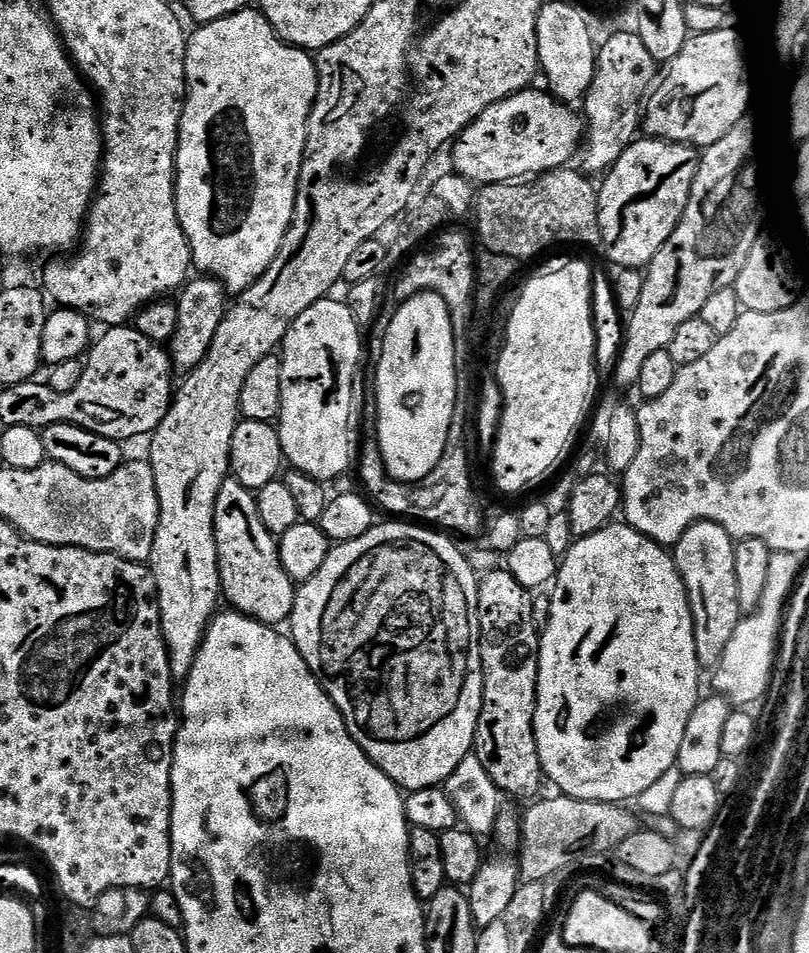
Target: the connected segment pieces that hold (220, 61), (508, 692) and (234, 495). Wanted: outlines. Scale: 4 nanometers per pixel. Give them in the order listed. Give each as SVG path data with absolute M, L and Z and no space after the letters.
M241 10L230 14L222 18L221 20L215 20L209 24L199 25L195 29L197 32L187 37L186 47L184 50L184 87L186 89L184 93L184 107L180 110L180 137L176 143L176 175L175 175L175 204L177 220L180 223L182 230L184 231L184 237L188 240L189 250L191 252L191 267L196 268L197 273L203 274L205 277L212 277L218 283L222 284L229 293L239 294L245 292L248 287L251 286L258 279L262 273L268 269L270 262L274 258L274 254L278 252L282 244L282 238L286 234L288 229L288 223L292 220L292 201L294 199L294 156L292 160L292 147L297 147L298 144L298 128L296 132L296 123L301 123L302 117L305 115L306 109L309 107L310 101L313 99L316 90L316 61L311 55L303 48L293 48L291 44L284 43L283 40L279 40L276 36L276 32L272 27L268 25L268 21L264 19L263 15L256 10Z
M489 570L479 577L480 585L474 592L474 648L480 651L478 660L478 711L472 752L482 764L482 770L496 787L497 793L508 796L532 796L542 781L540 760L532 738L532 711L536 705L536 657L534 644L528 641L528 608L524 605L526 589L518 586L506 570Z
M234 478L225 479L224 485L218 490L212 529L216 539L216 568L220 571L220 591L223 599L228 599L227 607L262 624L280 626L283 620L285 623L292 614L297 585L282 570L277 541L272 533L260 525L255 495Z

